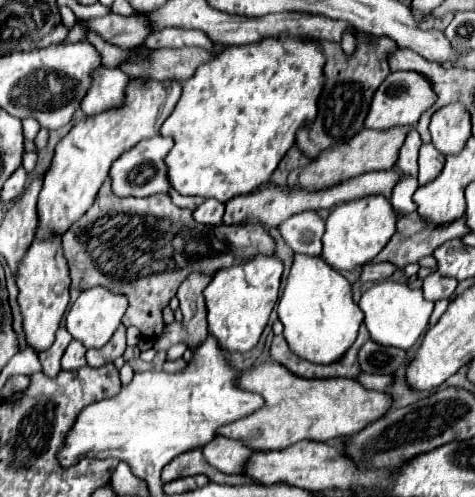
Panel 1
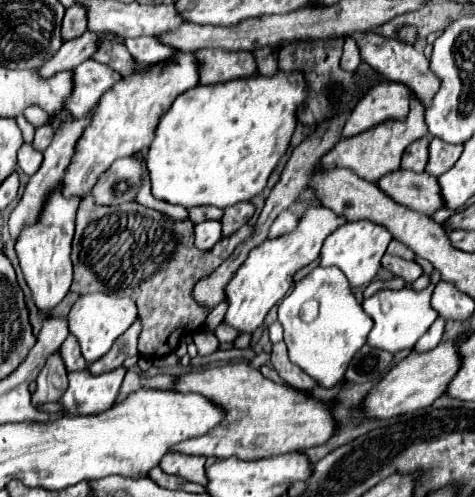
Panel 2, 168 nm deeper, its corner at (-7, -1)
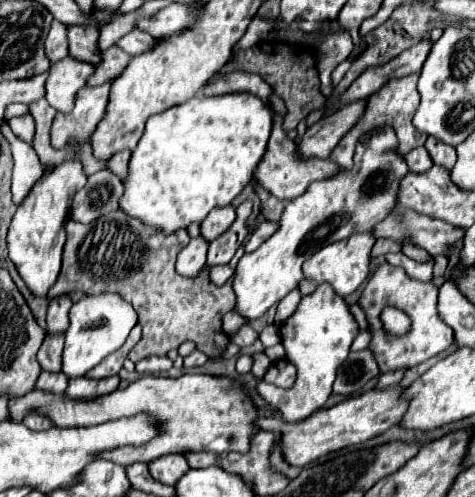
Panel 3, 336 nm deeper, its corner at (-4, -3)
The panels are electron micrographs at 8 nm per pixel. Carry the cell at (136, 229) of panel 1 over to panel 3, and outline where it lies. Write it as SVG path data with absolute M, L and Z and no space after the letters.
M113 211L109 215L95 219L89 225L69 219L65 223L65 231L67 231L67 243L63 253L63 267L61 267L57 285L53 285L53 291L49 291L49 297L81 291L85 295L117 293L125 301L129 301L139 313L139 325L143 327L141 341L129 353L129 359L133 363L151 355L167 355L171 349L177 349L183 341L195 341L197 349L209 357L217 357L227 347L229 339L221 329L221 315L233 309L233 303L235 303L233 280L228 280L223 286L217 287L209 279L209 269L211 269L209 265L205 265L197 277L183 277L177 273L175 257L181 251L181 247L185 247L185 243L189 241L189 235L185 229L163 233L161 229L147 225L141 219L127 215L125 211Z

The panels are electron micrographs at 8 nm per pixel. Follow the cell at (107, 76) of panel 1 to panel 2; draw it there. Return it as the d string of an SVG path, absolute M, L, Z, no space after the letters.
M84 61L72 71L74 89L70 97L64 101L64 109L70 111L74 117L84 117L88 111L92 111L102 93L106 93L116 81L122 79L120 73L108 69L108 65L102 65L98 61Z

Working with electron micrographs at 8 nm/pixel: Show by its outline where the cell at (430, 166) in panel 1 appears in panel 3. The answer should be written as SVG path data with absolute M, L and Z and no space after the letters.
M429 137L427 143L425 143L425 149L429 151L429 155L431 155L431 159L433 159L435 165L445 167L445 169L451 169L455 165L455 159L457 159L455 147L445 145L445 143L441 143L435 137Z

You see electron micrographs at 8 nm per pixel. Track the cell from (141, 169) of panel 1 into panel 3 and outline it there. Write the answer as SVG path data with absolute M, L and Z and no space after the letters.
M101 169L87 179L81 191L77 191L71 203L71 217L81 223L91 223L109 211L117 211L123 191L123 181L109 169Z

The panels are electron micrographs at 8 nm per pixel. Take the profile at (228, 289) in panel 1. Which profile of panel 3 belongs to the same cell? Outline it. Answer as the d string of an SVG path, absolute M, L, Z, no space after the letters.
M391 127L377 129L369 135L369 139L363 139L355 149L355 165L351 171L345 171L345 175L337 175L337 179L325 179L321 183L311 183L309 191L305 195L293 199L287 203L283 217L281 217L281 229L275 231L259 249L253 253L245 253L237 267L235 267L235 279L233 279L233 291L237 295L237 303L233 307L235 313L243 315L247 321L259 319L271 305L279 303L291 289L295 289L301 281L301 265L307 261L317 249L325 247L325 243L335 243L337 239L345 239L355 231L371 231L379 221L383 221L389 215L389 207L397 205L397 187L399 181L407 173L407 163L401 155L395 151L395 131Z

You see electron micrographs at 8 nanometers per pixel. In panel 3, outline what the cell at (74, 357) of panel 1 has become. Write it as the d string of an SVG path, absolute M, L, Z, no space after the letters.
M53 335L53 337L45 337L37 359L43 367L43 371L51 371L51 373L59 373L61 371L61 363L63 363L63 345L65 345L65 337L63 335Z

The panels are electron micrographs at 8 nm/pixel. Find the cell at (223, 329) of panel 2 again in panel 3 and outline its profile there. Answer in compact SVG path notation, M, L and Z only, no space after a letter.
M249 324L244 325L234 335L229 336L230 342L235 343L240 348L253 344L259 338L259 333L249 326Z

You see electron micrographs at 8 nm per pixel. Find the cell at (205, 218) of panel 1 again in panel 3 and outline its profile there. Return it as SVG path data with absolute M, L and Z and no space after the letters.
M195 237L189 241L187 247L181 249L181 253L177 255L177 271L185 277L193 277L197 275L197 271L201 271L201 267L207 261L207 247L209 241L205 237Z

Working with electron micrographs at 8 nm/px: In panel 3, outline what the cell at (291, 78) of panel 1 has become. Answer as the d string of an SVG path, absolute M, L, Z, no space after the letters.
M227 93L219 97L197 95L185 103L151 115L129 161L121 209L127 215L141 217L143 223L161 227L163 231L175 231L193 221L201 223L211 209L231 205L231 201L253 181L253 173L265 155L271 129L273 109L253 93Z

